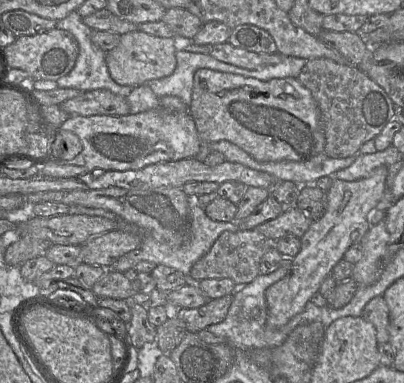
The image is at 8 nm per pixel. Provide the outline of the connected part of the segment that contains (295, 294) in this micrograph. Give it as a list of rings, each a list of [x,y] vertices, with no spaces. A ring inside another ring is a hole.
[[[380,166],[369,177],[357,181],[332,178],[332,186],[327,192],[326,212],[320,219],[313,221],[300,238],[300,252],[292,259],[292,267],[286,276],[265,291],[266,324],[269,328],[282,327],[299,314],[311,297],[318,292],[324,279],[330,276],[334,266],[343,259],[348,248],[361,242],[370,228],[367,215],[379,206],[385,191],[387,175],[388,168]]]

